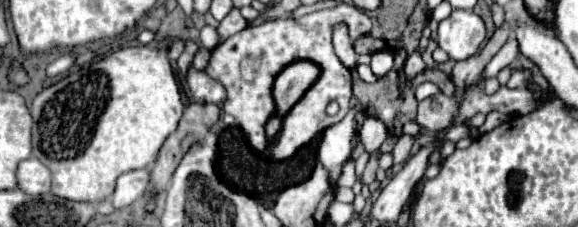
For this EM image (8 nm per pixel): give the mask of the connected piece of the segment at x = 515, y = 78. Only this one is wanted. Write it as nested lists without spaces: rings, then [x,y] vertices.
[[[516,69],[516,71],[512,71],[512,77],[510,77],[510,81],[508,81],[508,87],[510,89],[516,89],[516,87],[524,87],[526,85],[526,81],[530,79],[530,71],[528,69]]]

